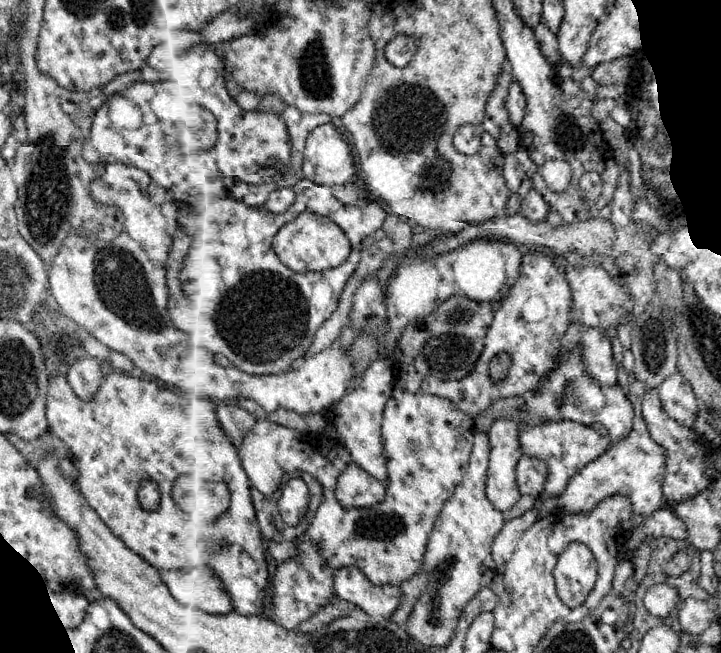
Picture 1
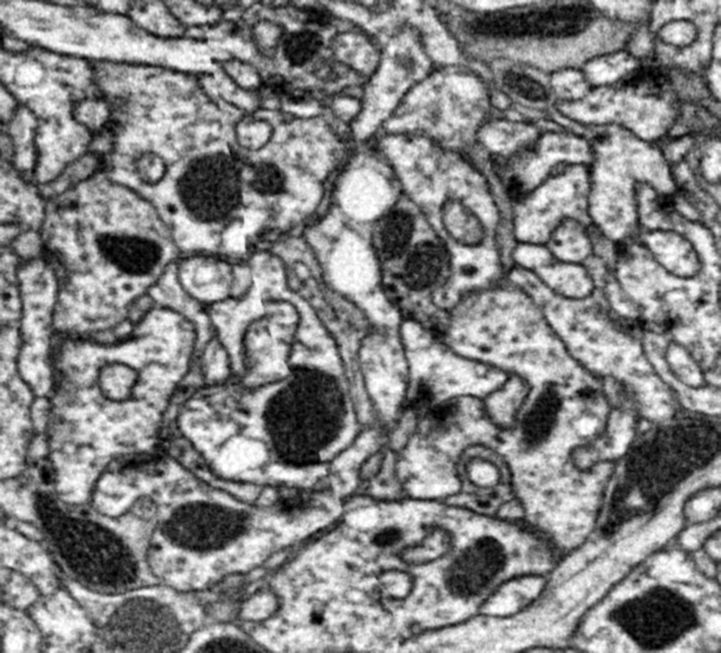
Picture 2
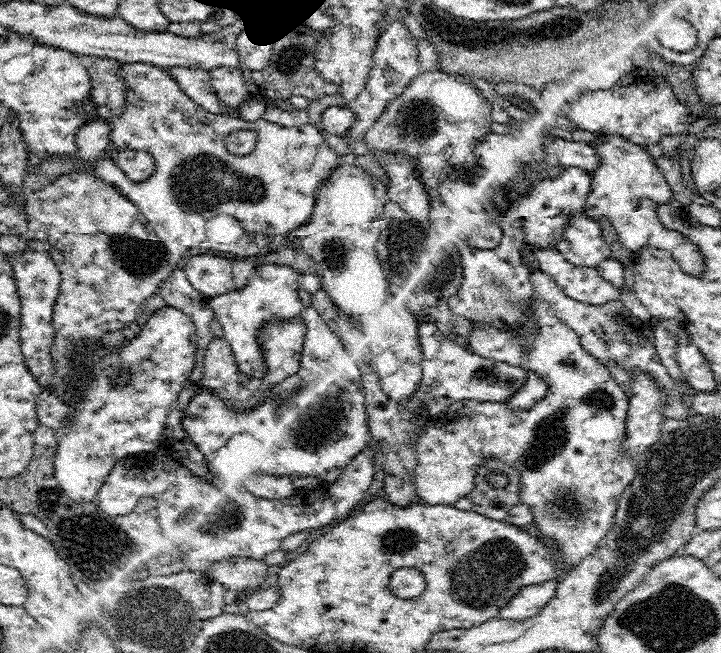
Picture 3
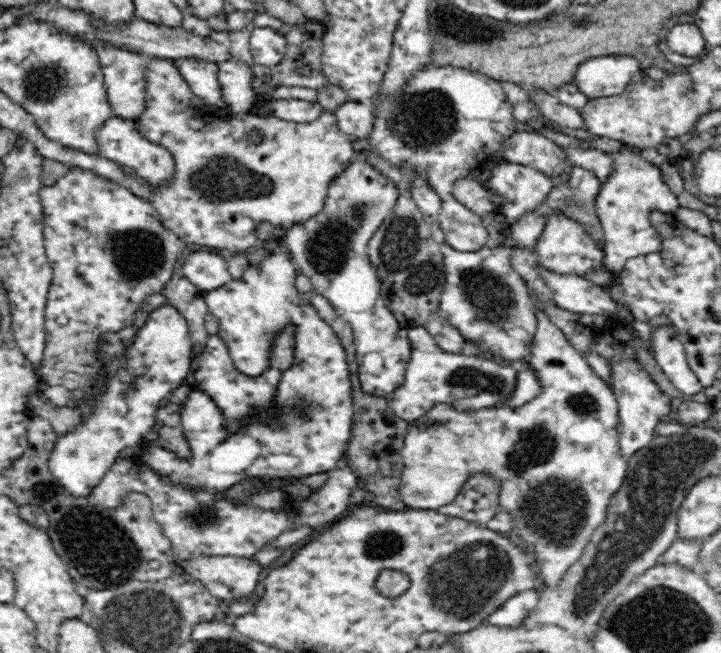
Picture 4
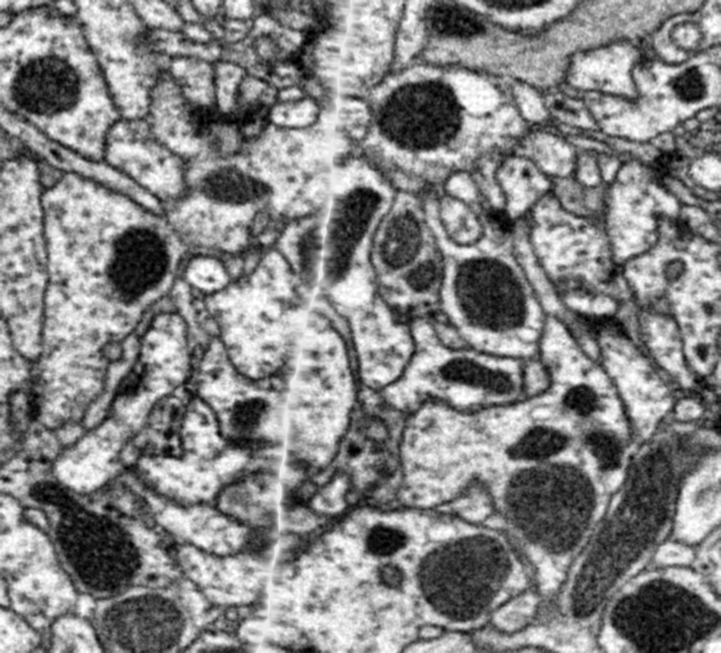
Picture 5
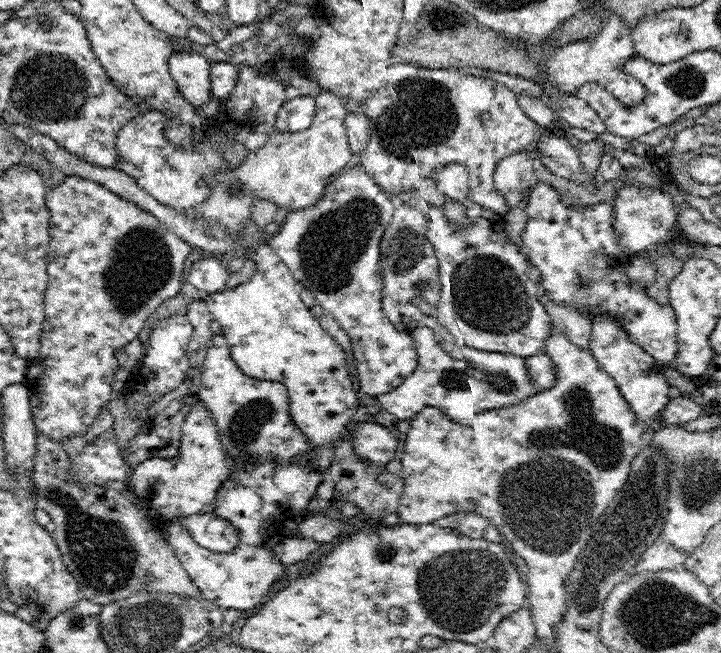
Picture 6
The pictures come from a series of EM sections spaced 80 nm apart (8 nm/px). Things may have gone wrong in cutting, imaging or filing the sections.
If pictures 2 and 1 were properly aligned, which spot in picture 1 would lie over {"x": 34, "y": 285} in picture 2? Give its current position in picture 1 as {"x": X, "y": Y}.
{"x": 241, "y": 8}

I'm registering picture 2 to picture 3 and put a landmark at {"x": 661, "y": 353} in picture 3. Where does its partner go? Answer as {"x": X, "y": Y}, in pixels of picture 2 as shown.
{"x": 645, "y": 350}

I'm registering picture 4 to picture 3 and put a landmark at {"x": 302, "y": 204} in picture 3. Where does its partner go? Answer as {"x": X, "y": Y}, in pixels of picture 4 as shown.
{"x": 316, "y": 200}

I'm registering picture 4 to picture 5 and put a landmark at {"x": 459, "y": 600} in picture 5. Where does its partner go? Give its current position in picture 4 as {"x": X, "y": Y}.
{"x": 459, "y": 604}

